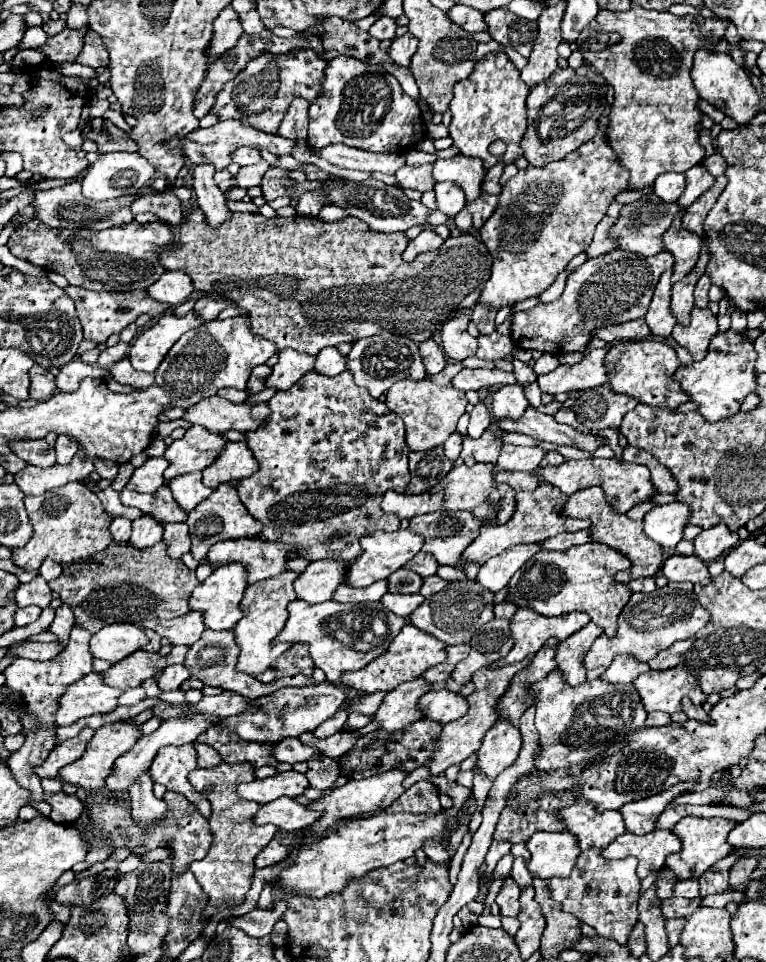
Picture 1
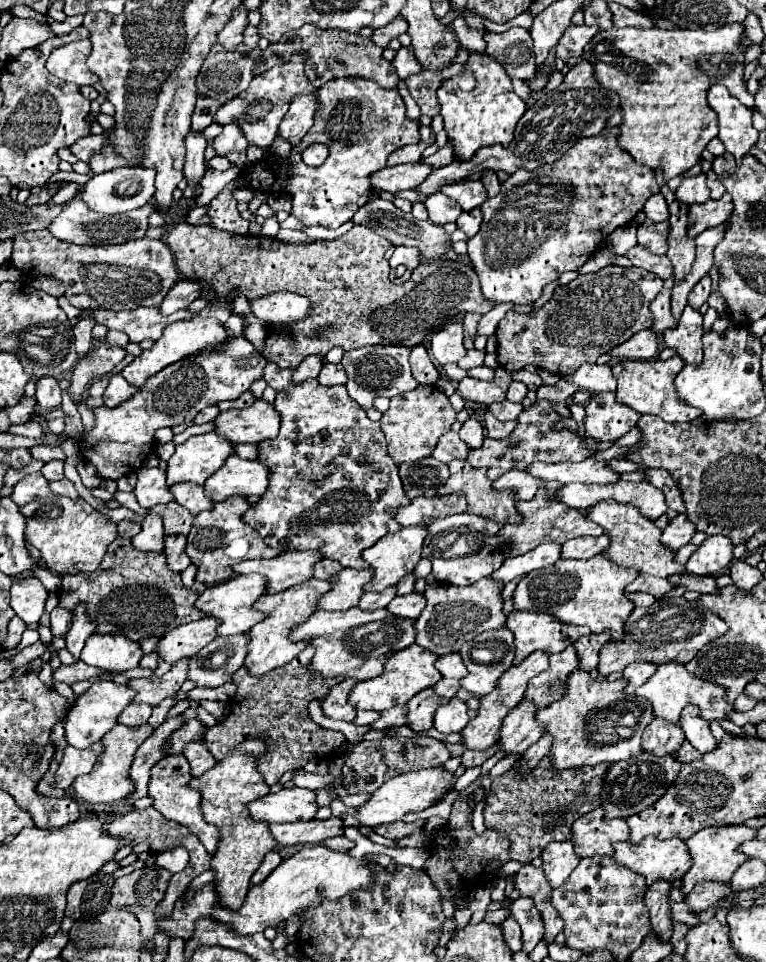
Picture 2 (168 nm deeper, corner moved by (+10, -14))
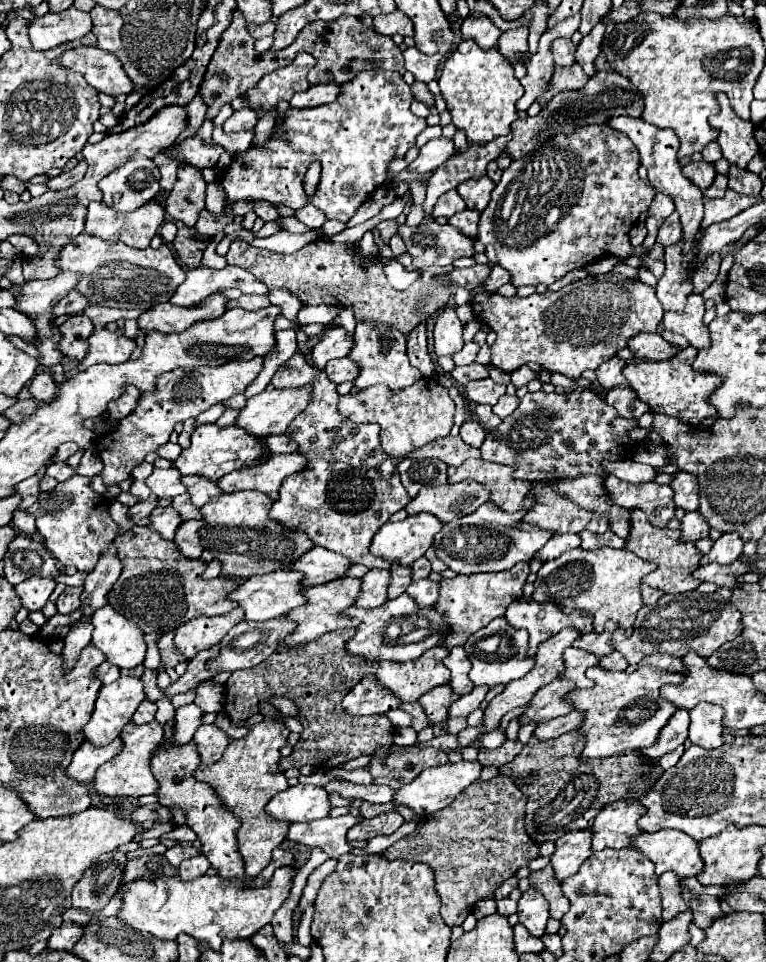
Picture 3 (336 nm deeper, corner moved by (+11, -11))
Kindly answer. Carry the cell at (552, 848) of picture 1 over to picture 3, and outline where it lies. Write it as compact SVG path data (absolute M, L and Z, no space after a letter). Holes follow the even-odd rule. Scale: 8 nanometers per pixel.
M591 830L567 832L555 844L557 850L551 856L551 864L557 880L565 880L579 872L579 866L593 854L591 852Z

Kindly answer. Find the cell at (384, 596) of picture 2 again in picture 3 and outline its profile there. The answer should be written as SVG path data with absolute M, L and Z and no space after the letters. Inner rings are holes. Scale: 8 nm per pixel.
M393 564L391 566L391 584L389 584L389 600L401 596L407 586L411 584L411 568L409 566L403 566L403 564Z

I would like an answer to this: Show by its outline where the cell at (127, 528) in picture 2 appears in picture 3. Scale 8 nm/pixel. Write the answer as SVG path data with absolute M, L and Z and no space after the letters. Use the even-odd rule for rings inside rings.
M151 494L147 500L143 500L143 502L135 504L133 508L129 508L131 520L133 520L133 522L139 522L141 518L149 516L149 514L153 512L153 508L155 508L155 506L159 506L159 496L153 496L153 494Z

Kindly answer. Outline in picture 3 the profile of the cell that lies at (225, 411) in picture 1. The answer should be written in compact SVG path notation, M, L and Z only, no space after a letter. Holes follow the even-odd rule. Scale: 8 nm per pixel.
M311 388L265 390L253 396L239 412L237 426L255 436L283 434L295 420L295 416L299 416L307 408L309 396Z

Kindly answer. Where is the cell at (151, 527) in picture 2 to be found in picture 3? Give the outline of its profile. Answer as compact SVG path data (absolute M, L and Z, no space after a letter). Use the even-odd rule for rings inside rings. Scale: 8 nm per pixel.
M159 506L151 512L151 528L155 528L167 540L173 540L181 522L183 522L181 514L173 506L167 506L167 508Z

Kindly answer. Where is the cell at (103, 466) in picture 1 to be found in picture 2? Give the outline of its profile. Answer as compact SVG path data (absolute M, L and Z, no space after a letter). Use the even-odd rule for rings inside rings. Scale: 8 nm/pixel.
M116 491L114 493L114 499L121 506L125 506L140 515L146 516L150 511L149 508L144 509L143 507L140 507L140 505L138 504L132 492L126 493L126 492L121 492L121 491Z

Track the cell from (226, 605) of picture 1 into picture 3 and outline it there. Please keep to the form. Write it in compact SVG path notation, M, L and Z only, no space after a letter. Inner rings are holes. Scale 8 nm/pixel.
M271 572L271 574L261 574L261 576L251 576L247 578L235 592L231 592L231 600L239 602L239 606L245 610L245 620L255 620L255 622L265 622L277 616L285 616L289 610L303 606L305 604L305 586L303 586L303 574L301 572Z

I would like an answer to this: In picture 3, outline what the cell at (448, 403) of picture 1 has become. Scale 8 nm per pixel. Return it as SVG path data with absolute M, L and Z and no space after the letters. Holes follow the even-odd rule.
M421 378L415 384L401 390L389 390L385 388L385 384L377 384L373 388L365 388L356 394L341 396L339 412L357 424L365 424L365 422L379 424L381 426L379 440L383 450L393 460L401 460L409 452L425 446L427 442L441 436L449 436L453 428L455 404L449 398L449 392L445 386L441 386L433 378Z

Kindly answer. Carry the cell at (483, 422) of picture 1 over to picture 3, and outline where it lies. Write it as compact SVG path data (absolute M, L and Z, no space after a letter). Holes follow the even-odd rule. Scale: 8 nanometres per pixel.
M465 422L461 426L461 438L473 448L479 448L483 444L485 436L487 436L487 430L479 422Z

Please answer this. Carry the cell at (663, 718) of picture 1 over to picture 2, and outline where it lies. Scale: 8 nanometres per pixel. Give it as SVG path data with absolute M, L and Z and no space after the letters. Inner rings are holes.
M654 719L646 731L642 733L642 749L654 755L676 753L680 743L684 741L684 733L678 723L668 723L662 719Z

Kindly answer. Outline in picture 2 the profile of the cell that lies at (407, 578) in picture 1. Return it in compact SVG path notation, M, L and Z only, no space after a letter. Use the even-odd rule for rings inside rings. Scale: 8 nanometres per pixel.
M410 573L410 575L404 575L402 577L402 581L398 581L396 583L396 595L408 595L408 593L412 593L414 591L414 575Z

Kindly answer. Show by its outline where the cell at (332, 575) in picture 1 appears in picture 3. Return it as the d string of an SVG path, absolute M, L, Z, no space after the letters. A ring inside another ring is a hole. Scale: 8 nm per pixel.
M371 570L363 578L363 590L357 598L357 608L377 608L387 602L387 586L389 586L389 570Z

